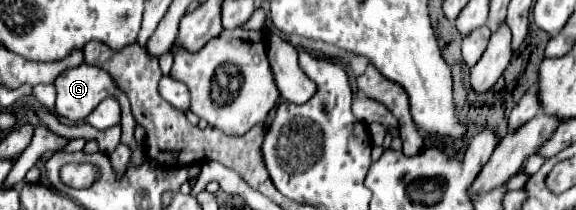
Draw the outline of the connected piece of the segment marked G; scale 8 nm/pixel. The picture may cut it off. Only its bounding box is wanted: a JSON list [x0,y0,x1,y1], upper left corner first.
[54,63,124,121]

